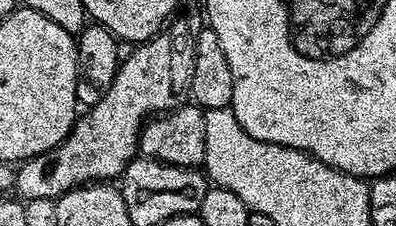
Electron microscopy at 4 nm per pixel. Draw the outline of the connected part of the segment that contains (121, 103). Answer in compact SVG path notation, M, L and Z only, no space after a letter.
M180 20L172 29L170 28L153 36L147 44L133 47L132 53L125 60L123 57L122 63L117 67L116 75L112 77L111 86L103 89L101 96L104 97L100 101L97 99L91 105L93 106L92 113L85 120L84 117L77 119L68 137L60 143L59 148L55 149L51 158L34 156L31 160L25 160L19 165L20 173L16 176L16 192L21 196L19 197L21 201L49 200L49 202L55 202L77 186L84 186L89 182L112 182L115 181L115 176L116 179L123 177L124 169L137 155L140 134L146 121L157 114L167 113L177 103L175 102L176 75L180 72L180 55L188 58L194 52L197 33L192 32L191 26L186 21Z

